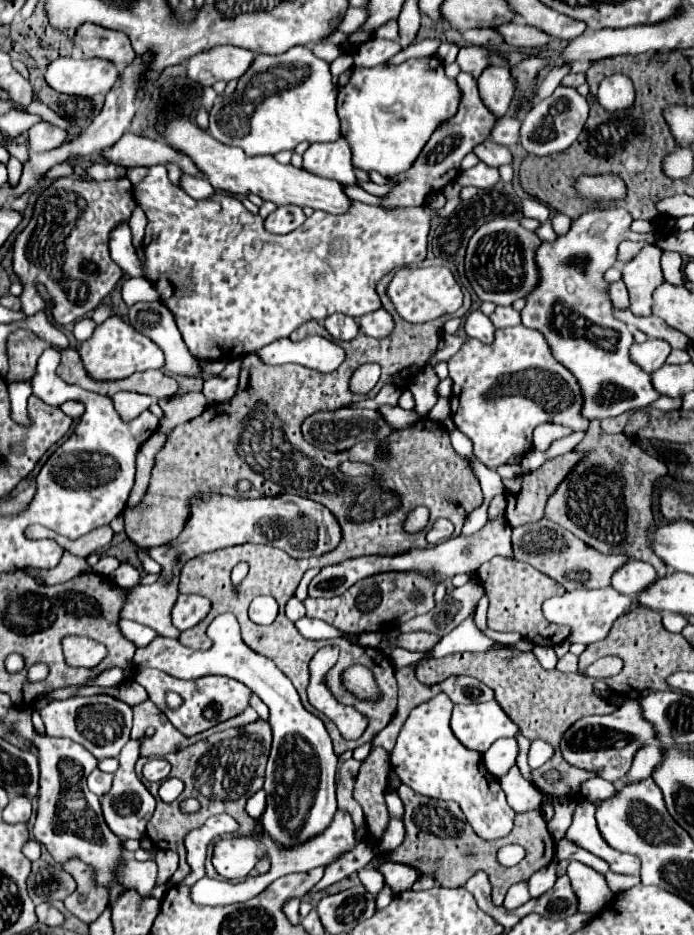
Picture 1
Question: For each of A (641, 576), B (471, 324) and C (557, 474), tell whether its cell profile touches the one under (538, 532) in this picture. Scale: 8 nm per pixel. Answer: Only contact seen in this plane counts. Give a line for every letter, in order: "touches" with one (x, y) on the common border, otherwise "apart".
A: touches (617, 570)
B: apart
C: touches (528, 523)

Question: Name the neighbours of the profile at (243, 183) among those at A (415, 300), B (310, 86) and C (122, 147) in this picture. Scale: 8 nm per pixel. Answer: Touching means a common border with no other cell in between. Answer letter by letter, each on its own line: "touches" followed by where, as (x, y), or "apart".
A: touches (331, 212)
B: touches (236, 146)
C: touches (184, 154)

